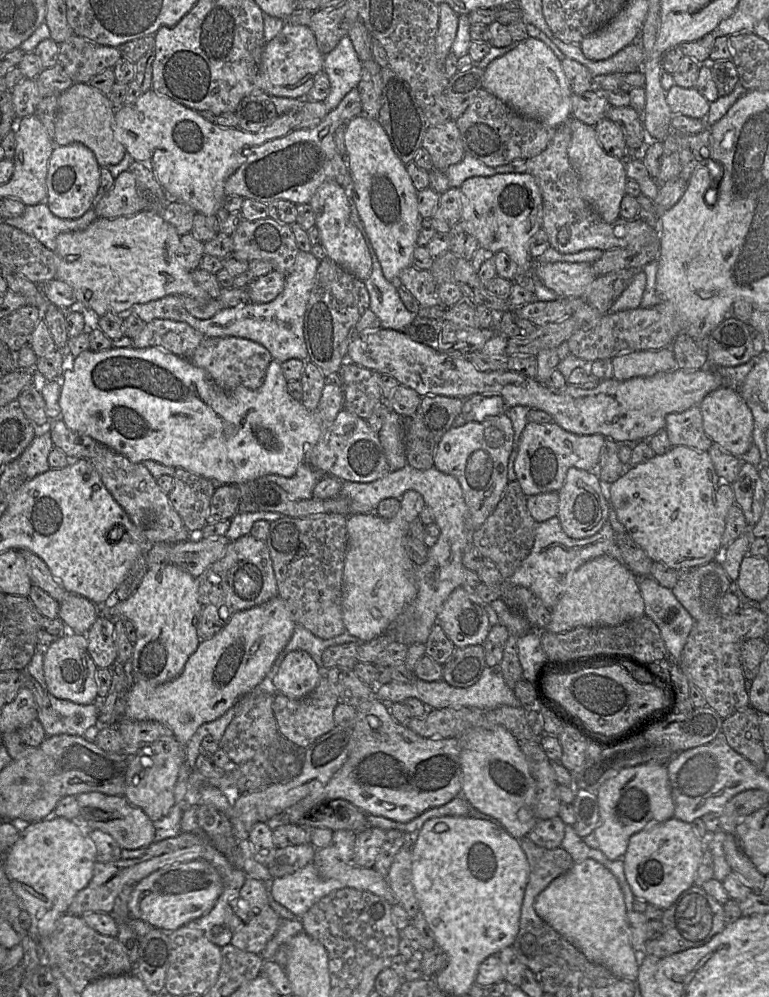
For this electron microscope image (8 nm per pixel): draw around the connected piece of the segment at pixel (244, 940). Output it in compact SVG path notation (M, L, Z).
M266 906L259 914L249 916L249 920L232 933L230 944L245 952L260 954L274 936L279 920L275 911Z

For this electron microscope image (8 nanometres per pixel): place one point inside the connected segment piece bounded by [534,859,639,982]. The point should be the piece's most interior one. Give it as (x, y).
(585, 905)

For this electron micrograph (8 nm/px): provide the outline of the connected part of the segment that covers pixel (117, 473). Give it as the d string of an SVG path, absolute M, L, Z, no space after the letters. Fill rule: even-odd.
M99 446L99 454L85 460L93 465L107 490L149 542L154 544L159 542L176 544L191 540L190 532L172 507L168 495L159 488L152 474L142 463L133 463L126 456L113 451L107 446Z

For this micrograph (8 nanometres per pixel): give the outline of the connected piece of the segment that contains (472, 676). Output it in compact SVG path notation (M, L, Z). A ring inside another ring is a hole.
M483 645L455 648L443 664L442 680L455 688L474 685L487 667Z

